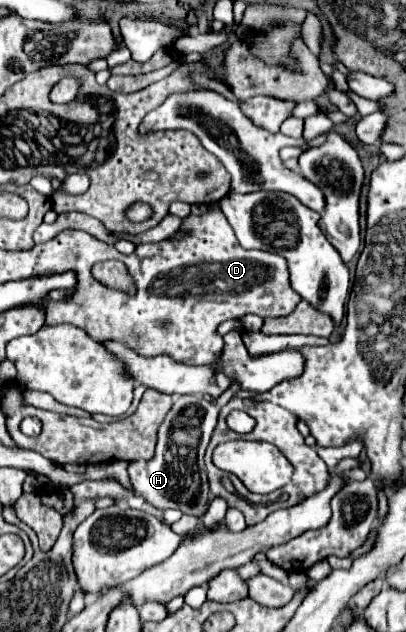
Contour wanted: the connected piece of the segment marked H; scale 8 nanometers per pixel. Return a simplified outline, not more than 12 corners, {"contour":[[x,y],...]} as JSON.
{"contour":[[177,396],[155,456],[131,462],[133,492],[159,510],[201,516],[203,456],[219,410]]}

